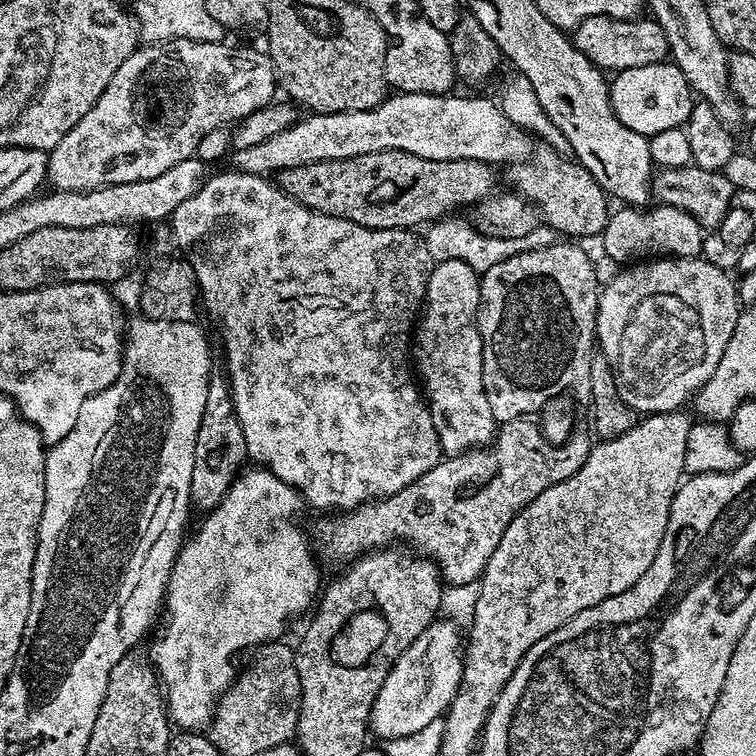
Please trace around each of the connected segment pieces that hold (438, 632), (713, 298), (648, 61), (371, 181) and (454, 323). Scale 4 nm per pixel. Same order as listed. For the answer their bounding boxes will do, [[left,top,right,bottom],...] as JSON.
[[370,619,463,742],[596,258,742,414],[570,16,670,74],[278,150,497,230],[414,260,498,457]]

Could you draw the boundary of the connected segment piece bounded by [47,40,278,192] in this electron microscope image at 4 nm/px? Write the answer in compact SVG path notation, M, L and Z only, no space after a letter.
M166 40L145 43L142 51L138 50L134 54L130 54L127 64L118 66L114 78L110 78L106 90L102 90L98 102L94 102L94 106L90 106L90 110L86 110L86 114L82 114L78 126L74 126L74 130L70 130L70 134L66 134L66 138L62 138L62 142L58 142L58 146L54 146L48 152L47 183L57 192L89 192L111 184L158 178L158 174L166 174L166 170L170 170L170 166L178 166L178 162L193 159L199 142L210 131L244 120L250 114L254 114L254 110L265 108L267 104L273 103L275 96L272 95L275 92L278 92L276 71L267 51L260 49L259 52L256 48L231 48L228 42L202 42L201 40Z

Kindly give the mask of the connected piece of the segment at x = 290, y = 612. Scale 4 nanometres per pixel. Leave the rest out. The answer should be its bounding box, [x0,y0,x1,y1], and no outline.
[146,466,322,729]

